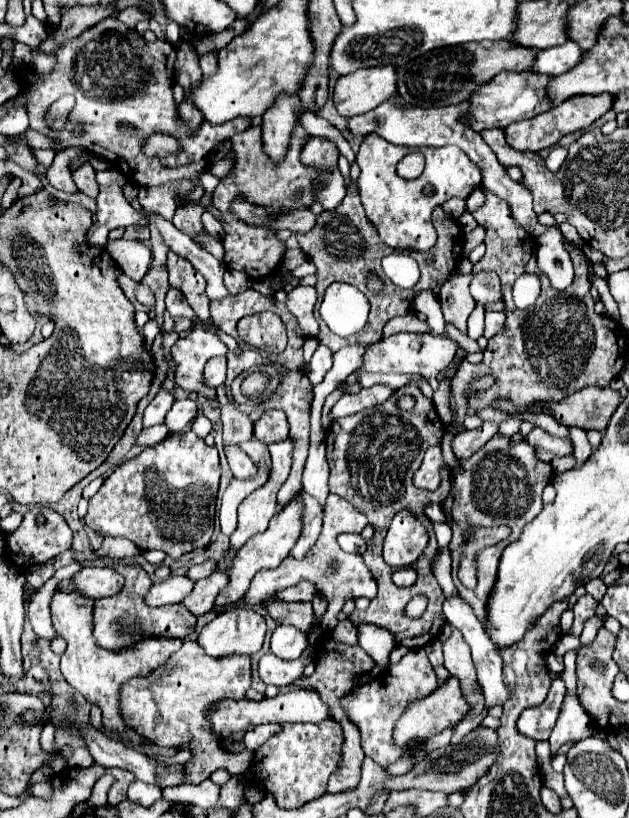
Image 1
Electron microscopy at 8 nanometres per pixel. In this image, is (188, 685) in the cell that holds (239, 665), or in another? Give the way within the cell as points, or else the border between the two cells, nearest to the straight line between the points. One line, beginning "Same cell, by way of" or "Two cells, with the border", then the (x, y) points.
Same cell, by way of (213, 682)

